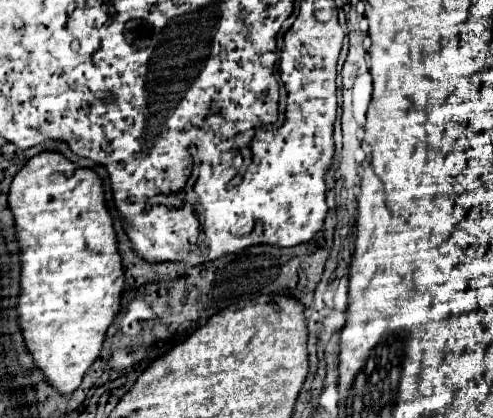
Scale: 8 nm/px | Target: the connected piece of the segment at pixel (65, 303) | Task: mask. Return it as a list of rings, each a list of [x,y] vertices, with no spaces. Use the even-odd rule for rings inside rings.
[[[43,151],[39,155],[35,155],[33,159],[29,159],[23,169],[13,177],[13,183],[9,187],[9,209],[13,213],[15,219],[15,237],[19,243],[19,251],[21,251],[21,279],[19,279],[19,297],[17,297],[17,315],[19,315],[19,329],[23,333],[27,351],[33,357],[35,367],[39,367],[43,371],[43,377],[49,385],[53,385],[61,395],[69,395],[73,393],[79,385],[83,375],[87,373],[87,369],[93,365],[93,361],[99,357],[103,339],[105,339],[105,331],[107,327],[113,323],[115,315],[119,313],[119,305],[121,305],[121,291],[123,291],[123,265],[121,265],[121,257],[117,251],[117,241],[115,241],[115,231],[113,231],[113,223],[111,223],[111,215],[105,207],[105,197],[103,197],[103,185],[101,179],[97,177],[97,173],[93,169],[77,169],[71,161],[67,161],[61,153],[53,153],[53,151]]]

